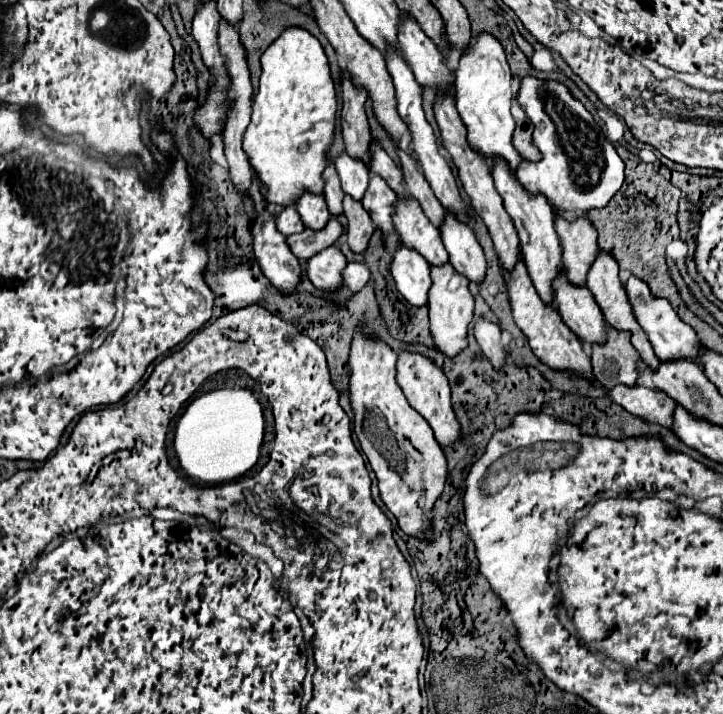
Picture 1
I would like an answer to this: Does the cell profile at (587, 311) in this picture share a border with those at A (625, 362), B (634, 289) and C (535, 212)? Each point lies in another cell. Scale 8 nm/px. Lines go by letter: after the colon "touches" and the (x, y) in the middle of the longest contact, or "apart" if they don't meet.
A: touches (606, 339)
B: apart
C: touches (554, 287)

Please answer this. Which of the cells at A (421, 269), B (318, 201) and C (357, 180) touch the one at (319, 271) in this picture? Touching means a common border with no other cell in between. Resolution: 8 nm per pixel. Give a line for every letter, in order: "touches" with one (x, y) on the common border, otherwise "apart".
A: apart
B: apart
C: apart

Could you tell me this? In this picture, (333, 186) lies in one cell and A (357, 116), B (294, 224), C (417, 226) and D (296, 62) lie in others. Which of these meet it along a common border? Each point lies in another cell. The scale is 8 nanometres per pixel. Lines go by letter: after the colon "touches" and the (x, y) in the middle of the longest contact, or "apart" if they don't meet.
A: apart
B: apart
C: apart
D: touches (324, 177)

